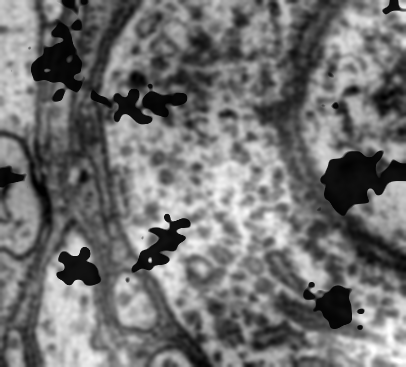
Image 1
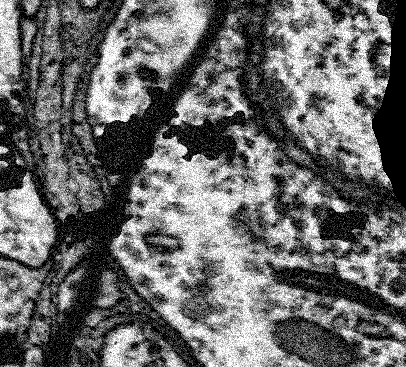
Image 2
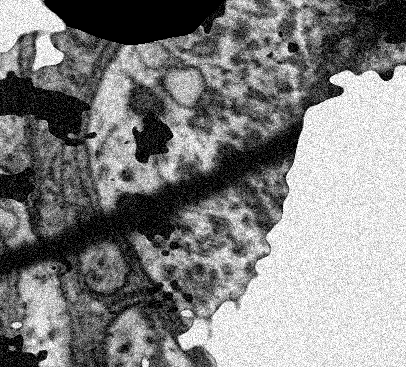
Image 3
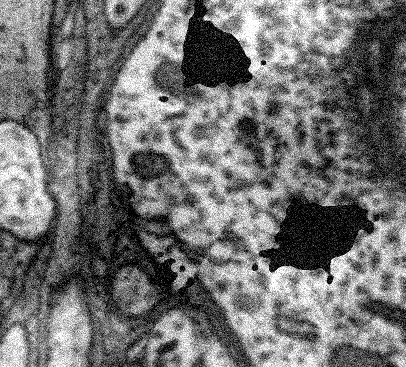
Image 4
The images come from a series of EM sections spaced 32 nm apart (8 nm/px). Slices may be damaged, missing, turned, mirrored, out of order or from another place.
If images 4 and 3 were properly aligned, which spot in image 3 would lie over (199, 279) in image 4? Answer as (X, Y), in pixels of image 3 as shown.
(146, 266)

